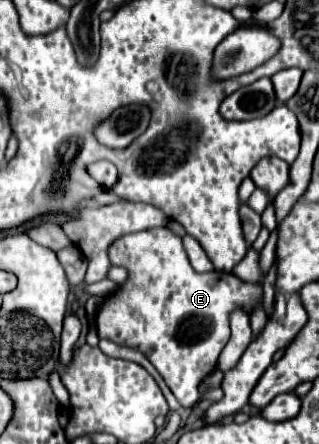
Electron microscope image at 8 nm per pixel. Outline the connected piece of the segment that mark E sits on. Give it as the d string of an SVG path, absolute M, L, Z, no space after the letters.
M153 228L147 232L127 234L111 244L111 264L125 266L129 278L121 288L111 294L97 310L97 332L99 338L113 340L121 346L139 348L157 372L165 378L167 386L181 402L181 406L191 408L199 398L199 384L217 368L217 358L229 340L229 314L231 308L243 308L249 315L253 308L263 301L263 290L259 284L247 284L239 278L225 278L225 272L199 274L191 268L189 258L179 236L169 228Z

